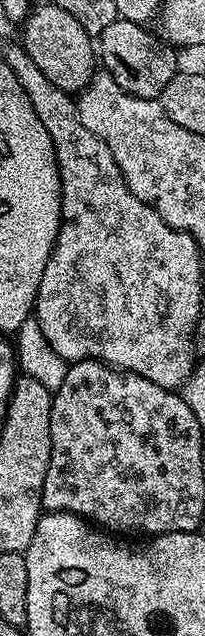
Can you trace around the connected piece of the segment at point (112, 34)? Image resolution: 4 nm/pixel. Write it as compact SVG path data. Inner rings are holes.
M116 20L108 23L108 27L104 27L104 31L96 34L96 57L100 62L101 68L112 75L112 79L116 79L116 83L120 83L120 87L124 87L124 91L128 91L131 97L153 97L161 98L164 87L168 87L168 83L180 71L178 65L178 57L175 46L162 40L157 32L146 30L145 24L136 21Z

